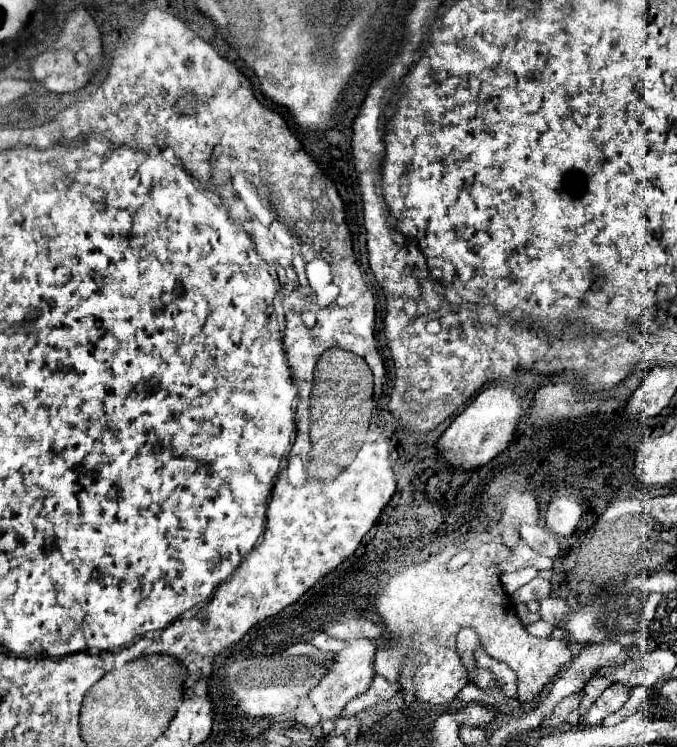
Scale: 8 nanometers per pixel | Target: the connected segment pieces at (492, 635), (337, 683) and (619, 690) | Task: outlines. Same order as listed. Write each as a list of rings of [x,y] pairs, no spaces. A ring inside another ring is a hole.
[[[518,617],[516,625],[488,625],[488,649],[486,653],[496,659],[506,663],[518,679],[518,691],[516,699],[518,701],[532,701],[536,695],[542,693],[542,689],[556,677],[556,673],[572,661],[572,653],[568,643],[558,641],[558,639],[538,639],[532,637],[526,627],[520,623]]]
[[[352,639],[352,641],[348,641],[348,645],[342,651],[338,651],[334,655],[334,661],[330,663],[326,675],[308,693],[322,719],[330,719],[330,717],[338,715],[350,699],[360,697],[370,687],[372,677],[374,677],[374,653],[376,653],[376,649],[378,649],[376,643],[370,639]]]
[[[620,683],[610,685],[610,689],[606,689],[606,691],[592,703],[592,707],[588,709],[588,713],[582,717],[582,721],[580,721],[578,725],[582,725],[582,727],[592,727],[592,725],[596,727],[596,725],[600,725],[606,715],[618,711],[618,709],[626,703],[628,695],[630,695],[630,691],[628,691],[624,685],[620,685]]]

